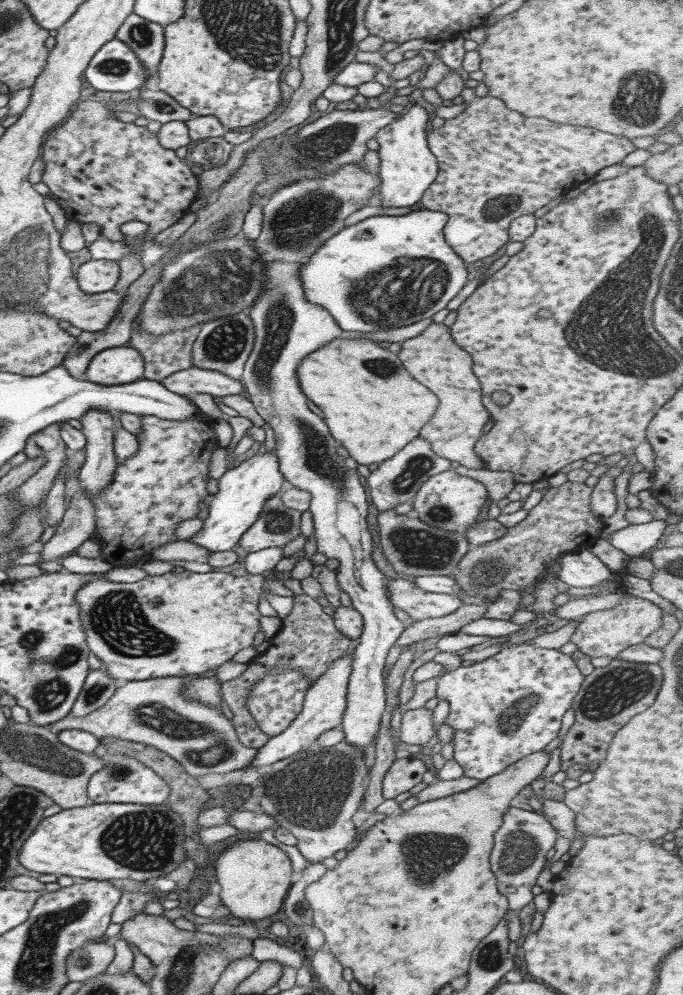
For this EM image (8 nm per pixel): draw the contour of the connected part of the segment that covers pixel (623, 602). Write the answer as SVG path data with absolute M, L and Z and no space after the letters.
M622 591L623 597L613 608L589 612L579 618L569 642L573 642L576 650L590 658L605 656L615 659L628 646L643 643L652 632L655 632L662 623L661 609L649 600L634 597Z

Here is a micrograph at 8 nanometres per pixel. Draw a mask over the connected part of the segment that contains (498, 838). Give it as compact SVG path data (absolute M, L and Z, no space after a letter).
M508 807L502 817L502 824L493 837L493 846L488 858L494 874L497 891L505 897L508 908L518 912L529 904L534 896L531 888L537 884L537 877L545 866L545 852L553 847L558 834L544 818L533 812Z

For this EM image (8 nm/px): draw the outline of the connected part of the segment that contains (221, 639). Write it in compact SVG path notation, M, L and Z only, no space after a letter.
M212 570L206 573L195 573L183 571L181 573L164 573L161 575L147 575L139 581L133 583L121 583L108 581L105 578L95 578L86 582L78 592L75 593L74 599L79 605L79 618L82 620L82 627L85 631L85 640L91 653L104 664L111 678L121 678L126 681L130 680L147 680L149 678L163 678L164 676L201 676L203 672L214 672L217 666L227 662L230 658L242 648L247 648L255 638L255 632L259 628L259 611L258 602L261 597L261 583L264 581L265 574L244 575L235 577L230 573L223 573Z

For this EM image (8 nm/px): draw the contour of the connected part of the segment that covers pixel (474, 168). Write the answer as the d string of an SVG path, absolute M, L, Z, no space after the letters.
M463 88L460 92L460 96L463 100L461 104L467 104L467 107L465 107L457 117L445 120L445 123L443 123L439 129L429 127L429 131L425 132L427 133L427 146L436 158L438 171L434 181L422 192L422 197L418 200L418 202L420 202L420 208L435 212L444 212L446 214L447 219L442 230L444 232L444 241L465 264L477 262L477 260L481 260L481 258L487 258L487 256L495 254L501 246L505 245L508 242L508 224L515 217L533 214L537 208L541 208L541 206L547 204L547 202L551 202L551 200L557 198L557 196L561 197L571 189L574 189L581 182L588 178L593 178L595 173L601 170L601 168L611 166L611 164L619 164L629 152L633 152L633 150L636 149L633 147L631 139L627 137L607 134L596 128L559 124L543 118L527 118L514 110L509 110L504 103L497 98L487 95L484 97L475 97L473 92L473 88Z

